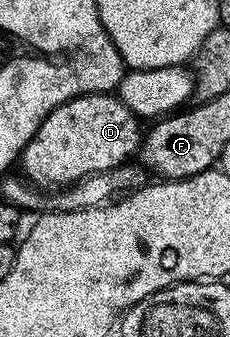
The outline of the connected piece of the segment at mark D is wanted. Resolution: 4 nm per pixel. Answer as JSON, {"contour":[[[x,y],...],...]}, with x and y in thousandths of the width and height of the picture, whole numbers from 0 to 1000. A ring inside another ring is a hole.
{"contour":[[[404,273],[339,285],[230,326],[143,398],[91,466],[96,519],[157,561],[257,564],[439,504],[513,499],[600,454],[609,347],[517,300],[513,282]]]}

